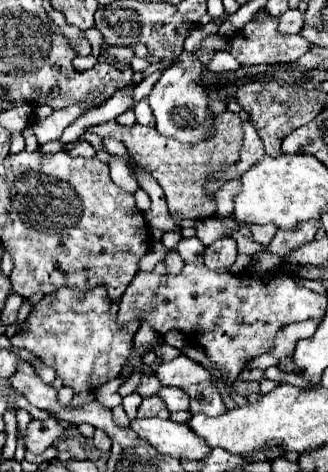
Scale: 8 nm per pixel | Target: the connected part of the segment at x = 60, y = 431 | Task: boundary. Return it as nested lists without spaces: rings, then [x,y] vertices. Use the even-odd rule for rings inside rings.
[[[50,417],[46,421],[30,421],[26,449],[40,455],[48,447],[58,443],[64,433],[66,433],[66,427],[62,427],[62,423],[56,417]]]

